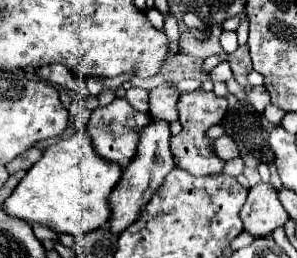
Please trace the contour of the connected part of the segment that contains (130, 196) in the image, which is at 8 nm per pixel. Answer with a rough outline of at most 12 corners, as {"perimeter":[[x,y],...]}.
{"perimeter":[[152,120],[108,198],[124,232],[174,168],[170,128]]}

